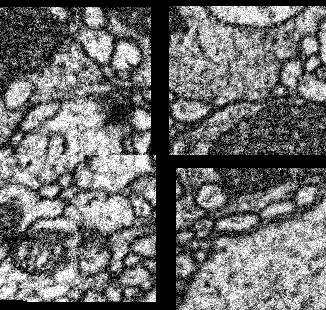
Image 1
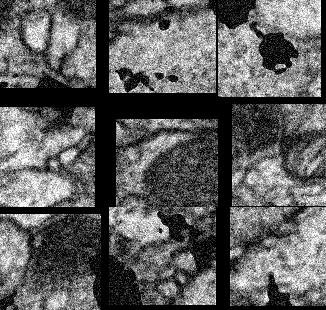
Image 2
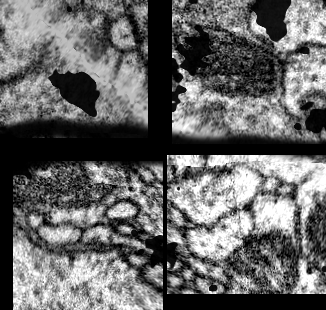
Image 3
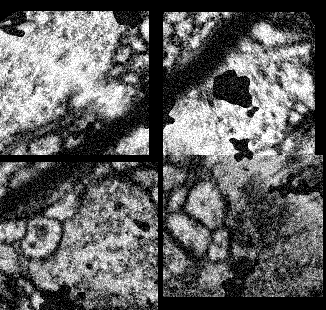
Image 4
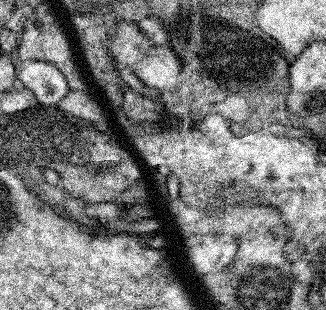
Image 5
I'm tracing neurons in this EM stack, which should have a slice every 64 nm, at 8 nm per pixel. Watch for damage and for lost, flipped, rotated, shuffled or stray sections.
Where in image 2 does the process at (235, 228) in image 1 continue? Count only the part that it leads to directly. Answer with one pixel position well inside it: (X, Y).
(139, 7)

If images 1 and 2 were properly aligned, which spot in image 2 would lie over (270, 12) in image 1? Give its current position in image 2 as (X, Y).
(307, 25)

